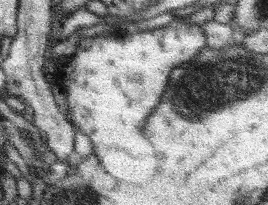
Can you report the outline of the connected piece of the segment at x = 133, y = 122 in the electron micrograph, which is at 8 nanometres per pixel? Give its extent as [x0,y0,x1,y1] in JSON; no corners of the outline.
[56,17,207,182]

